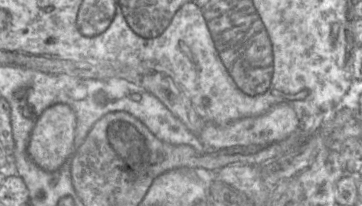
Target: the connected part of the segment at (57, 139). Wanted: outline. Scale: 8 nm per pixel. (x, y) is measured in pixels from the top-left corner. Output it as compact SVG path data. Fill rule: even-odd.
M63 103L48 107L30 135L27 153L41 169L53 172L73 154L76 114Z

